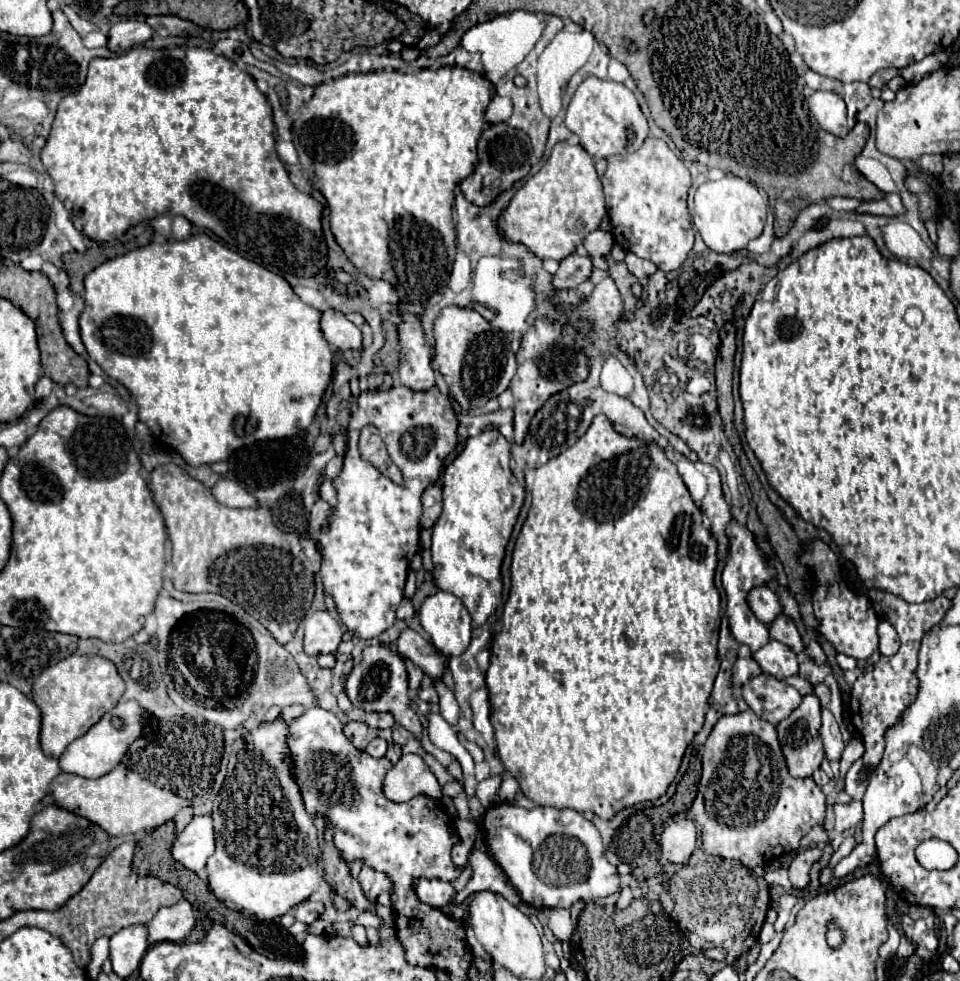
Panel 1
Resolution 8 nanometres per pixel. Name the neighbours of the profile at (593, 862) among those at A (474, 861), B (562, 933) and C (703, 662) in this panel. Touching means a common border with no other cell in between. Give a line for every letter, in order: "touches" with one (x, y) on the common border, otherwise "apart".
A: touches (505, 874)
B: touches (560, 907)
C: touches (559, 808)

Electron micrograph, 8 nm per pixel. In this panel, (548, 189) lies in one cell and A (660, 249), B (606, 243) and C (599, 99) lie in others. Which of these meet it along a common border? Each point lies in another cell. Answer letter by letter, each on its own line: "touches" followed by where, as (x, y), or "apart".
A: touches (604, 195)
B: touches (589, 233)
C: touches (586, 150)

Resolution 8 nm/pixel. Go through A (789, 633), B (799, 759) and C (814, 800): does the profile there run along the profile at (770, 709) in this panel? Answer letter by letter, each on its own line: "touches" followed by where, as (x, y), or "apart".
A: apart
B: touches (789, 713)
C: touches (761, 718)

